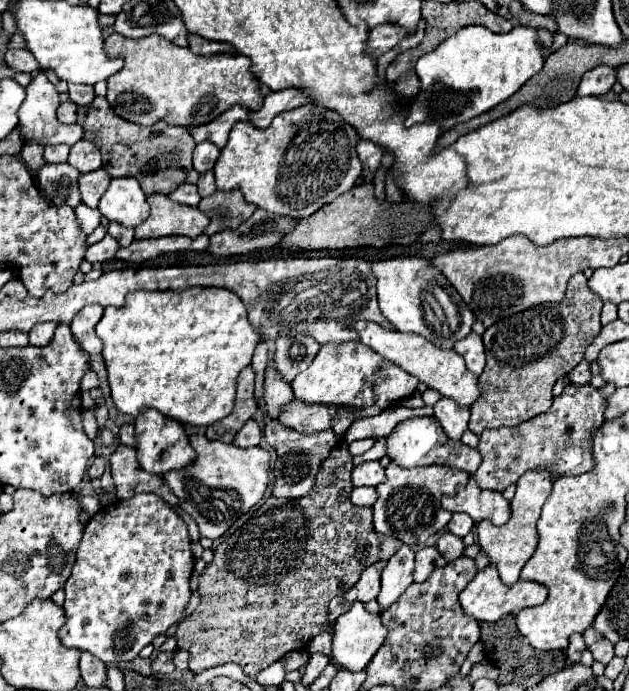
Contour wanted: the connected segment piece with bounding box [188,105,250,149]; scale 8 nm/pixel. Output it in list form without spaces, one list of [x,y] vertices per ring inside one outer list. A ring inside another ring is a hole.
[[[236,105],[236,107],[230,107],[228,111],[224,111],[212,123],[190,127],[188,131],[190,131],[190,135],[194,137],[196,143],[200,143],[200,141],[212,141],[214,145],[218,145],[222,149],[226,145],[226,141],[228,141],[228,133],[230,133],[232,125],[236,121],[244,121],[244,119],[246,121],[250,119],[250,111],[248,109],[242,109],[240,105]]]

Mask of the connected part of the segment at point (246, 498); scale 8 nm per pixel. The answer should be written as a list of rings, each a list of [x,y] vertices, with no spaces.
[[[192,435],[190,443],[196,451],[194,463],[184,469],[168,471],[162,479],[180,499],[180,509],[198,523],[200,537],[218,539],[240,515],[262,499],[270,481],[270,455],[260,447],[240,449],[232,443],[210,441],[204,435]]]

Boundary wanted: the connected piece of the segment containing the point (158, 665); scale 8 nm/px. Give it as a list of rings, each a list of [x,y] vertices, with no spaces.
[[[176,649],[170,651],[170,653],[158,653],[156,659],[154,659],[154,663],[152,663],[152,671],[156,675],[168,675],[168,673],[172,673],[176,669],[174,661],[172,661],[174,653],[176,653]]]

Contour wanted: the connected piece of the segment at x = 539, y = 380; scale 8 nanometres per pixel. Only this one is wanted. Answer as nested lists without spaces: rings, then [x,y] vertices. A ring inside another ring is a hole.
[[[578,273],[568,283],[566,299],[530,307],[486,329],[482,335],[486,347],[486,367],[478,377],[482,395],[470,407],[472,417],[468,429],[472,433],[480,435],[484,429],[502,425],[514,427],[550,409],[552,385],[558,377],[566,375],[582,361],[586,347],[602,329],[602,301],[588,289],[586,281],[584,273]]]

